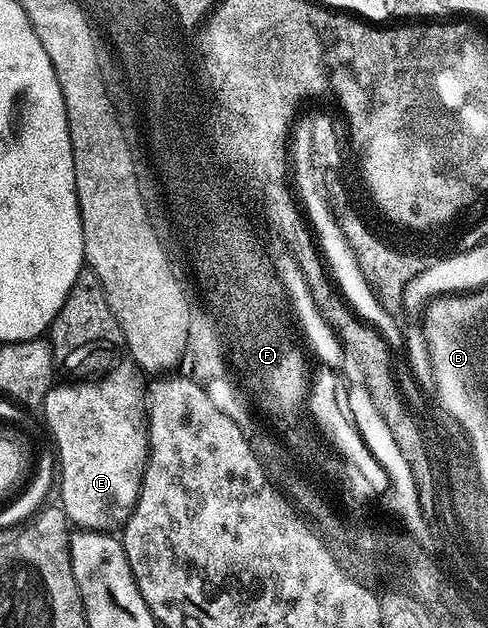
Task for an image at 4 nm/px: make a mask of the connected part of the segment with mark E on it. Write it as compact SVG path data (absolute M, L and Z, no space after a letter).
M114 363L112 368L96 378L69 382L73 384L54 383L43 405L45 424L57 447L55 460L59 465L59 484L61 480L59 506L69 516L70 525L104 534L112 533L128 523L141 494L141 480L145 477L145 463L149 460L147 380L136 364L121 363Z

